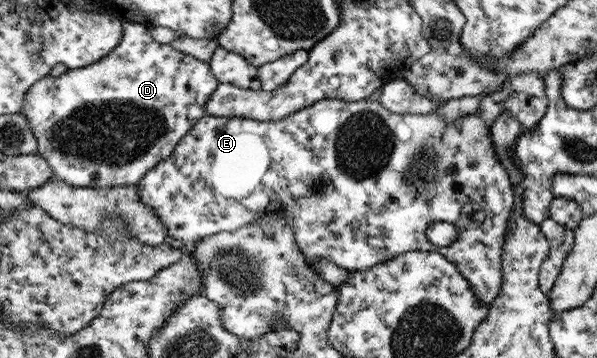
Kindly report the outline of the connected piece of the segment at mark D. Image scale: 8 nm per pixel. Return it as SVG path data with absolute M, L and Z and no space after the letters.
M124 21L124 38L120 41L117 48L99 62L83 67L81 69L68 69L61 76L41 77L37 84L28 90L24 106L20 110L21 114L28 119L28 122L39 140L39 148L37 153L42 155L47 161L48 166L54 172L54 179L67 183L68 186L91 188L91 189L109 189L110 187L119 186L136 186L142 181L152 169L156 169L160 162L172 156L175 148L183 140L197 121L203 120L207 115L207 104L209 97L216 92L220 86L220 81L212 73L212 67L209 63L205 63L193 55L185 54L179 51L171 44L158 43L153 38L152 31L149 27L137 24L135 22Z

